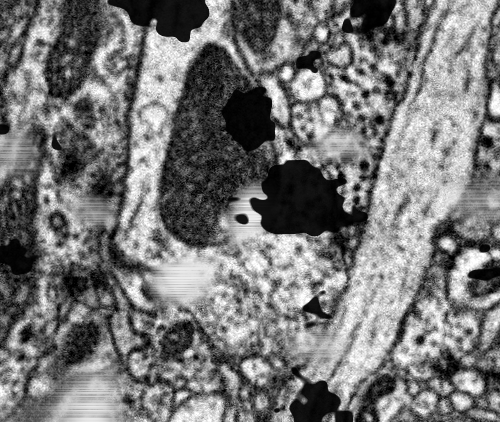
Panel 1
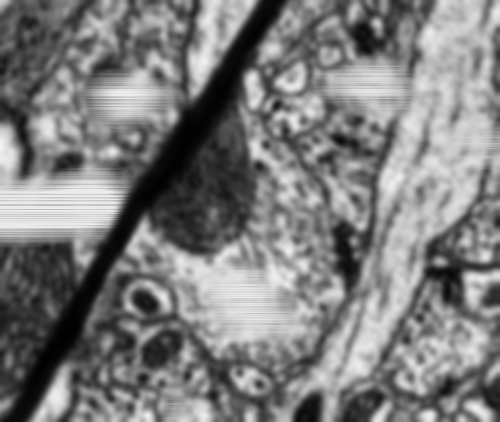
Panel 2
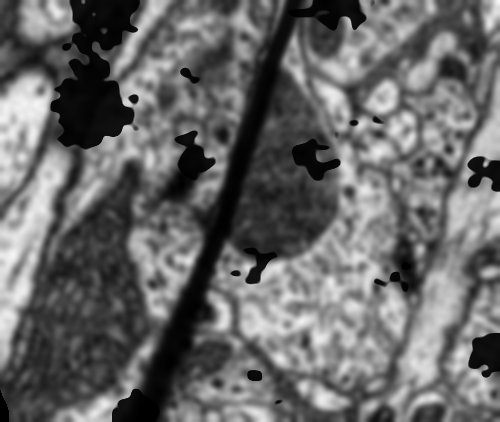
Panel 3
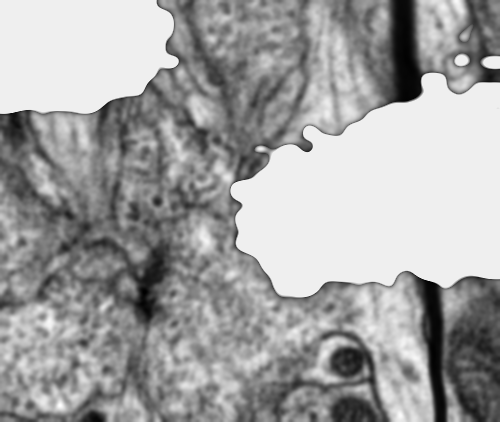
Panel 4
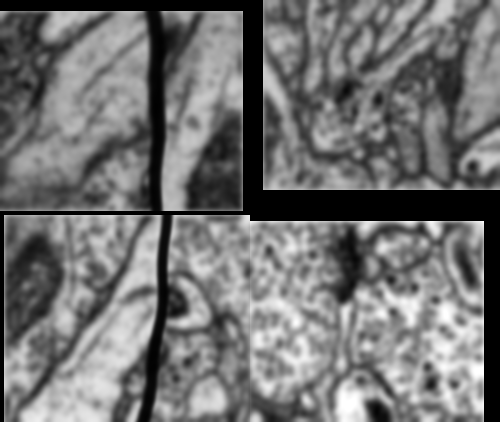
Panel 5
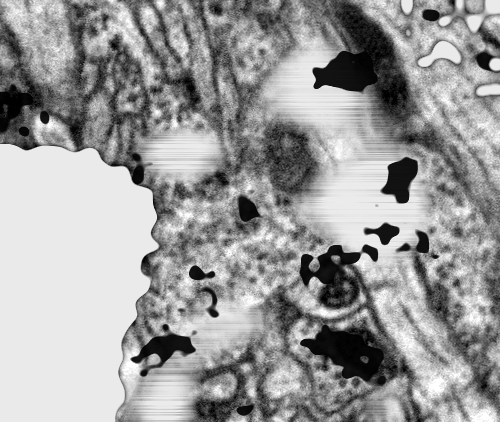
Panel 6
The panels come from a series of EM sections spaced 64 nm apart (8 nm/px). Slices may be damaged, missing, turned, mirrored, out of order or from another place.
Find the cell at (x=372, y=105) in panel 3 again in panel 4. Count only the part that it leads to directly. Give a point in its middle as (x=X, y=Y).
(x=202, y=109)

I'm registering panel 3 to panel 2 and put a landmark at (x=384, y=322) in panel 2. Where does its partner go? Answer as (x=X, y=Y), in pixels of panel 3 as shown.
(x=446, y=334)

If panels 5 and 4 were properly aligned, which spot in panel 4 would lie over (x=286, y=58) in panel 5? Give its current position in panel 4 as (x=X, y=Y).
(x=273, y=127)

